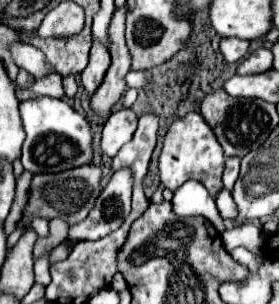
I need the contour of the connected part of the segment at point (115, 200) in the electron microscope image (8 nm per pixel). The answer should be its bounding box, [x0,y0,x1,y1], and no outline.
[68,168,134,240]

